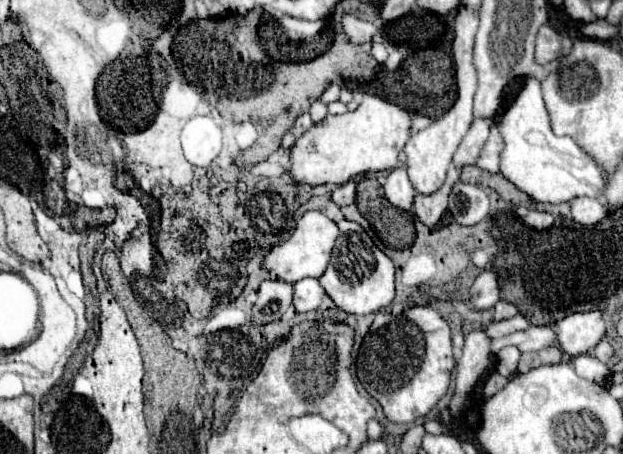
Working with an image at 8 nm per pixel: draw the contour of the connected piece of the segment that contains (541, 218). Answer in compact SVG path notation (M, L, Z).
M529 210L529 214L525 216L525 224L535 228L535 230L547 230L553 226L553 216L547 212L539 212L539 210Z

